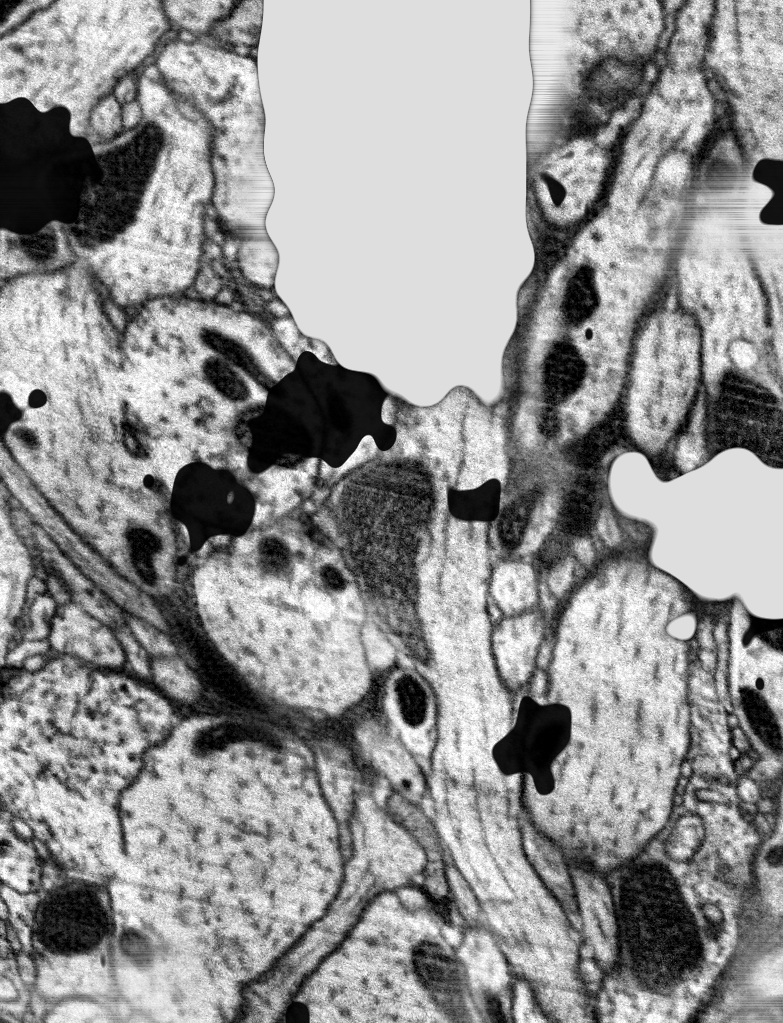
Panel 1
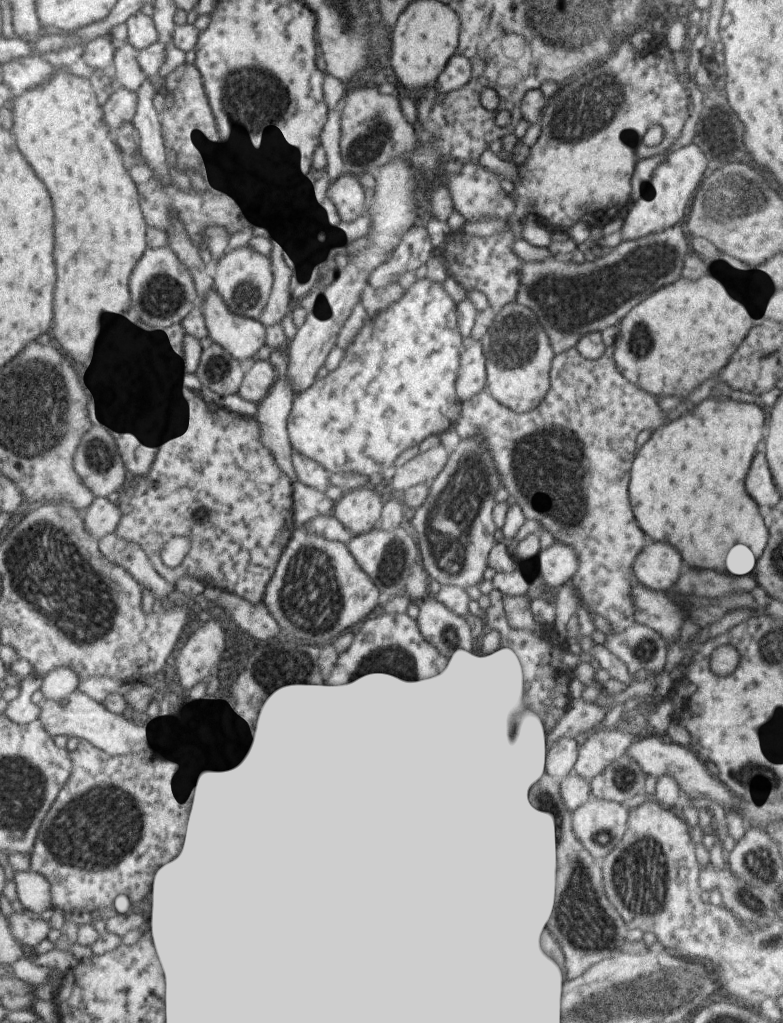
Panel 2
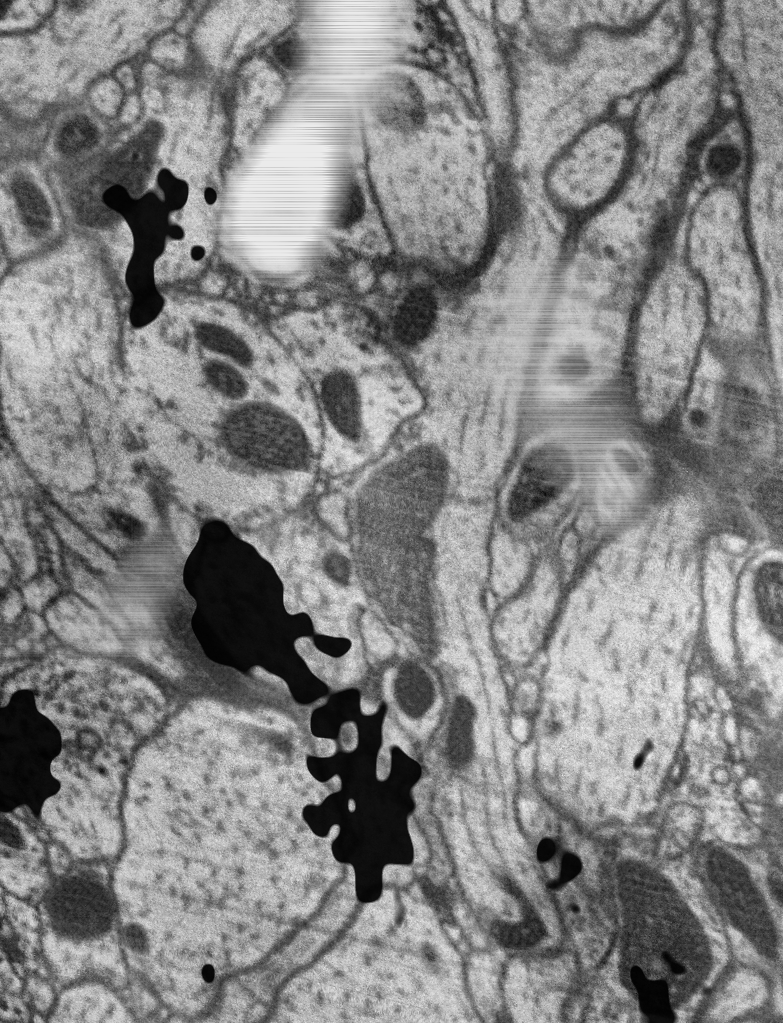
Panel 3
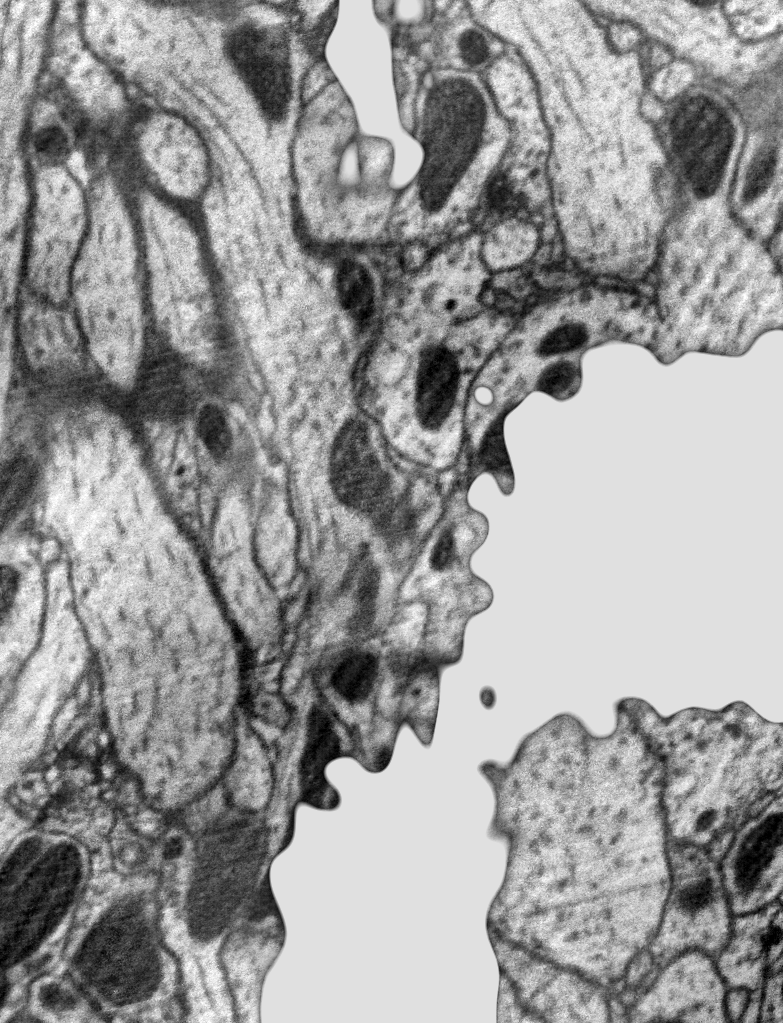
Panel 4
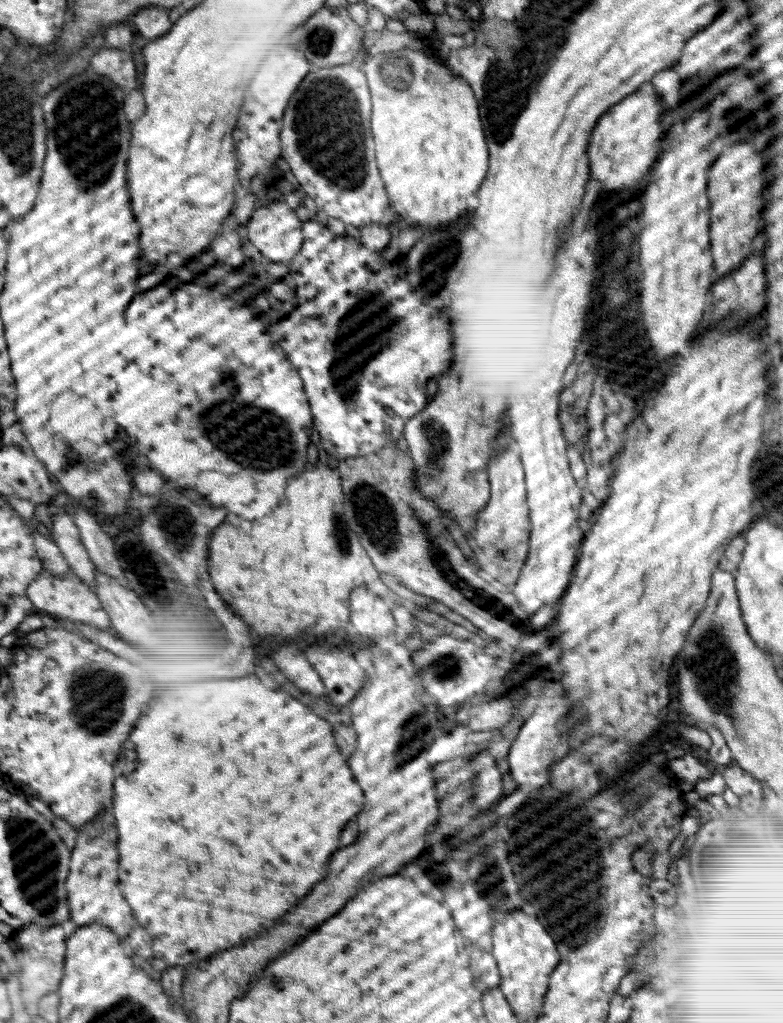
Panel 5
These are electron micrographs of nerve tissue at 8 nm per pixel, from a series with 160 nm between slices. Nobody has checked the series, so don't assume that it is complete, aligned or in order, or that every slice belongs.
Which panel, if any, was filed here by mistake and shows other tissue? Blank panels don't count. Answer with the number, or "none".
2

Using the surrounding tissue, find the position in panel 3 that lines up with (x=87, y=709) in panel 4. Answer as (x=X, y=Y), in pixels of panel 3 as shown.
(x=695, y=709)

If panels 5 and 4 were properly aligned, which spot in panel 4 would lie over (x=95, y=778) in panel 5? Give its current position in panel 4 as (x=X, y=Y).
(x=687, y=778)

